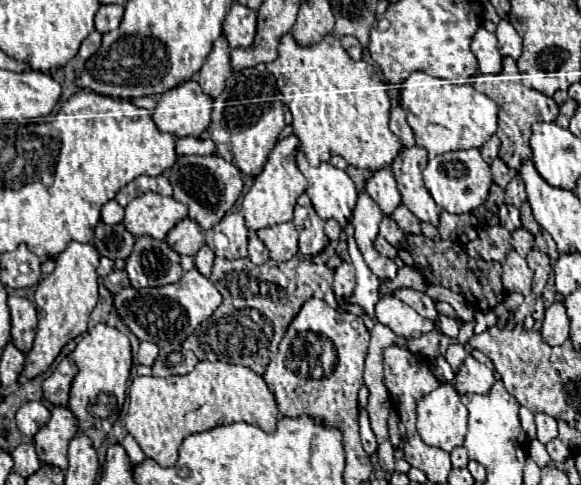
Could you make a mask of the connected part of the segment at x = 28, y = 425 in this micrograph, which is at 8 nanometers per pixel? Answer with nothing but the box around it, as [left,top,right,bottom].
[16,401,50,437]

